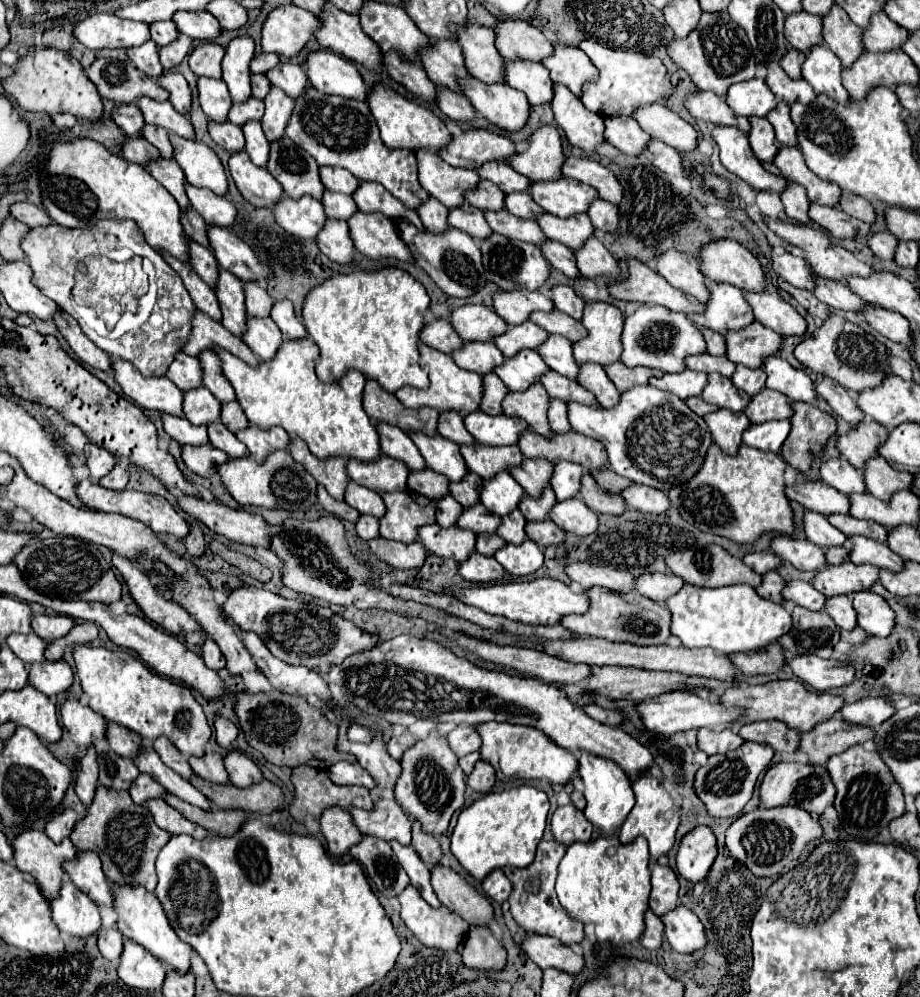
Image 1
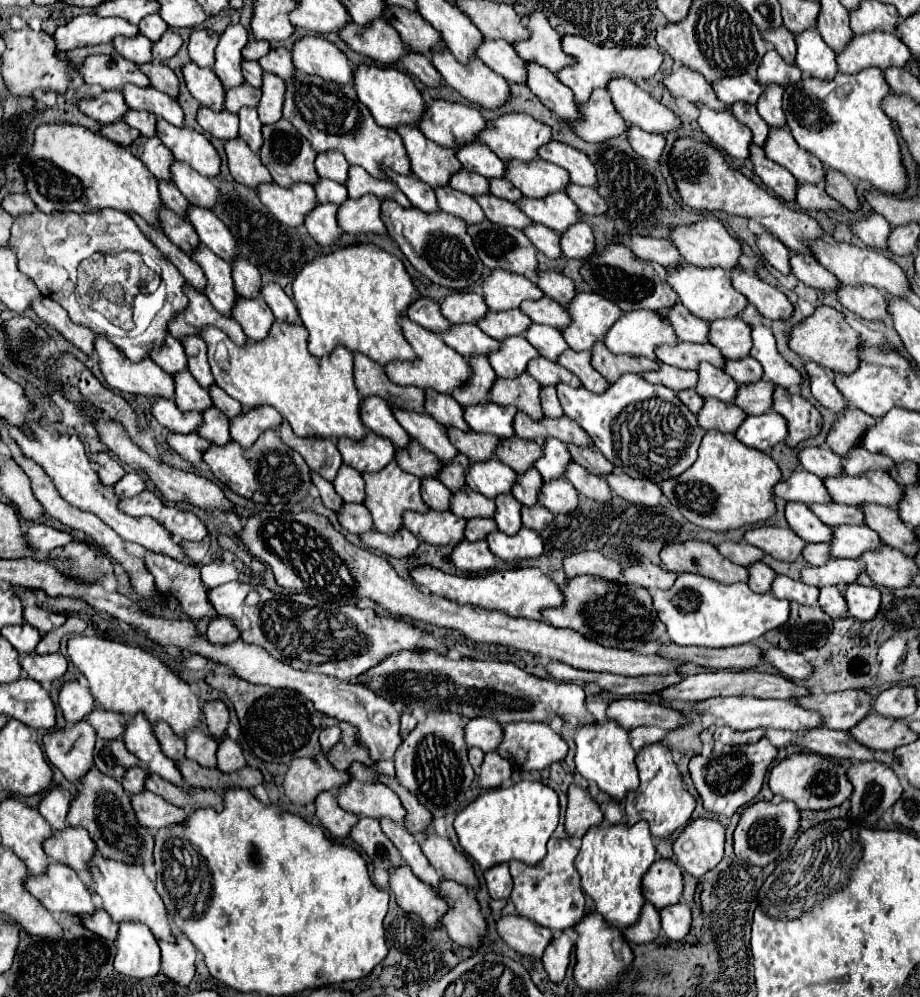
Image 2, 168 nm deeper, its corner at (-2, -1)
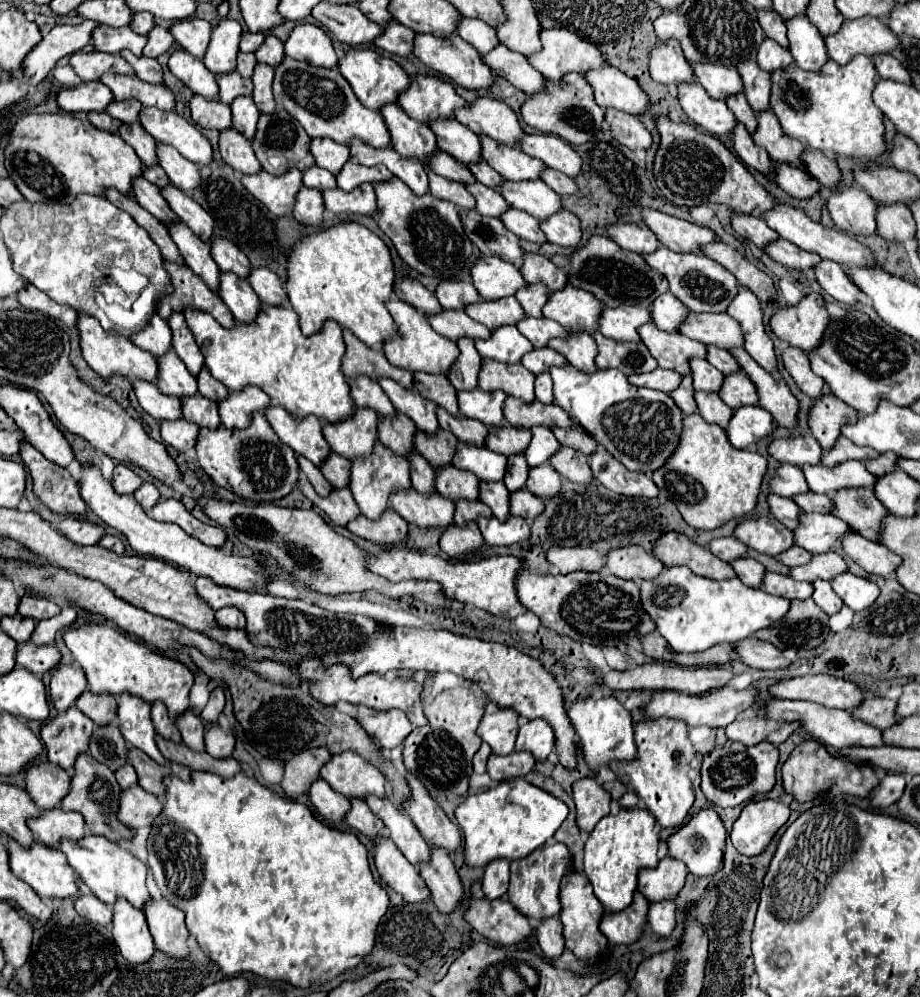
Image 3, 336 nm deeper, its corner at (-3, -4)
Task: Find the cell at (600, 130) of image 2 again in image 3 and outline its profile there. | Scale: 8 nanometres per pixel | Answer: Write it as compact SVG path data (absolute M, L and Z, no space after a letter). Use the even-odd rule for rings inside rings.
M578 73L564 75L560 83L552 83L548 79L540 93L528 95L528 99L520 107L520 113L530 127L542 133L554 133L572 145L588 143L588 139L592 139L592 133L596 133L604 121L604 109L596 105L596 101L592 99L592 89Z

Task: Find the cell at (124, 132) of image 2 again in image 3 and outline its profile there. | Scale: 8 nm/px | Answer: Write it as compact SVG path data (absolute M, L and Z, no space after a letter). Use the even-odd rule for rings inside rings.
M92 111L88 113L88 121L98 127L98 129L104 129L104 131L110 131L110 133L116 133L118 127L122 125L118 119L112 119L106 111Z

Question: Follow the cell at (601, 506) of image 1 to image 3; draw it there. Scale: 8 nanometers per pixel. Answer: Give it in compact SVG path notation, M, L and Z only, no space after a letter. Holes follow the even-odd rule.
M560 445L560 451L556 451L550 457L550 463L566 479L572 479L576 483L592 483L592 471L588 465L588 457L572 447Z

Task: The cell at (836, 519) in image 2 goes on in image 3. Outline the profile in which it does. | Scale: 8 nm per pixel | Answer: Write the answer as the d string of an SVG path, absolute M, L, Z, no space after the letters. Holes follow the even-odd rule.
M804 493L804 495L794 495L792 501L802 509L802 511L814 511L814 513L830 513L832 511L832 499L830 495L820 495L820 493Z

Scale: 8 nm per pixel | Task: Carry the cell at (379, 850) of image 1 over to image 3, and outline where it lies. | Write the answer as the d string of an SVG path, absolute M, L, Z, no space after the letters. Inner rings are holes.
M350 799L350 803L352 803L352 807L346 813L346 823L370 839L380 835L384 829L384 823L370 811L370 807L364 803L364 799Z

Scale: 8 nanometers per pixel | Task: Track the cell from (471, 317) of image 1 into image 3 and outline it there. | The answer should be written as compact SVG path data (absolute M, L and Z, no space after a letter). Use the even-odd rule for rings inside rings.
M440 281L436 287L436 297L444 309L464 309L464 305L480 299L474 285L466 281Z

